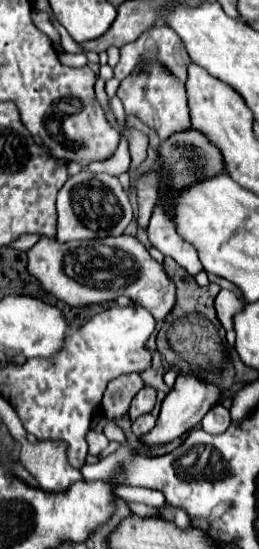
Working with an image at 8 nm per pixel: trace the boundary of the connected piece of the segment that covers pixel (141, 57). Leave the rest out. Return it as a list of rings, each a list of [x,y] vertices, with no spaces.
[[[165,26],[151,28],[143,32],[135,42],[121,48],[121,60],[115,66],[115,78],[125,80],[141,64],[159,62],[167,68],[179,82],[187,80],[187,64],[191,64],[189,54],[177,34]]]

